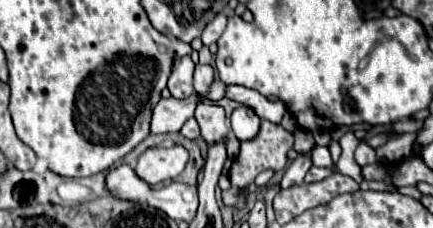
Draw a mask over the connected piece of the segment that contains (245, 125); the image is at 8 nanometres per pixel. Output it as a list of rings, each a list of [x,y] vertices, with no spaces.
[[[243,105],[237,107],[229,119],[231,119],[231,129],[239,141],[249,141],[257,137],[261,121],[251,107],[243,107]]]

